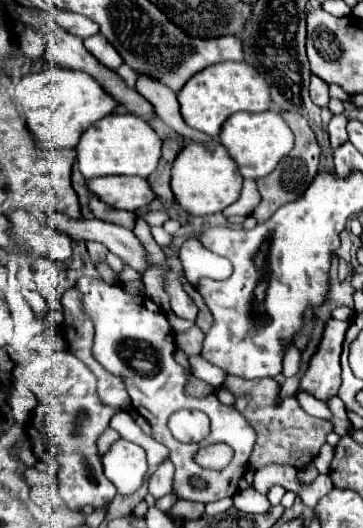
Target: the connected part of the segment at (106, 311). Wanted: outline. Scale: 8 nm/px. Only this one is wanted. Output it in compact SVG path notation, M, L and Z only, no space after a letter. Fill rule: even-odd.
M82 277L78 279L76 287L84 295L84 309L94 321L96 335L94 335L94 347L92 355L94 359L108 369L110 373L118 375L124 379L124 385L128 389L128 395L132 399L132 405L136 411L148 419L152 427L152 437L158 443L164 443L170 449L170 461L176 467L176 477L174 477L174 495L178 499L190 501L202 501L202 503L212 503L224 497L232 497L238 489L238 481L242 479L250 453L256 443L254 429L250 429L250 423L246 421L244 415L238 415L234 407L222 405L214 393L206 397L190 397L186 393L186 385L190 379L190 371L184 369L180 363L174 359L176 343L174 335L168 327L166 313L150 299L144 295L130 295L122 289L122 285L108 285L102 279L94 277ZM178 409L198 409L204 411L210 417L210 435L194 445L184 445L172 437L168 431L168 417L178 411ZM214 443L226 443L234 449L234 457L228 467L222 471L208 471L202 469L194 463L194 453L200 447L214 445ZM190 479L200 479L204 481L204 489L198 489L190 483Z

